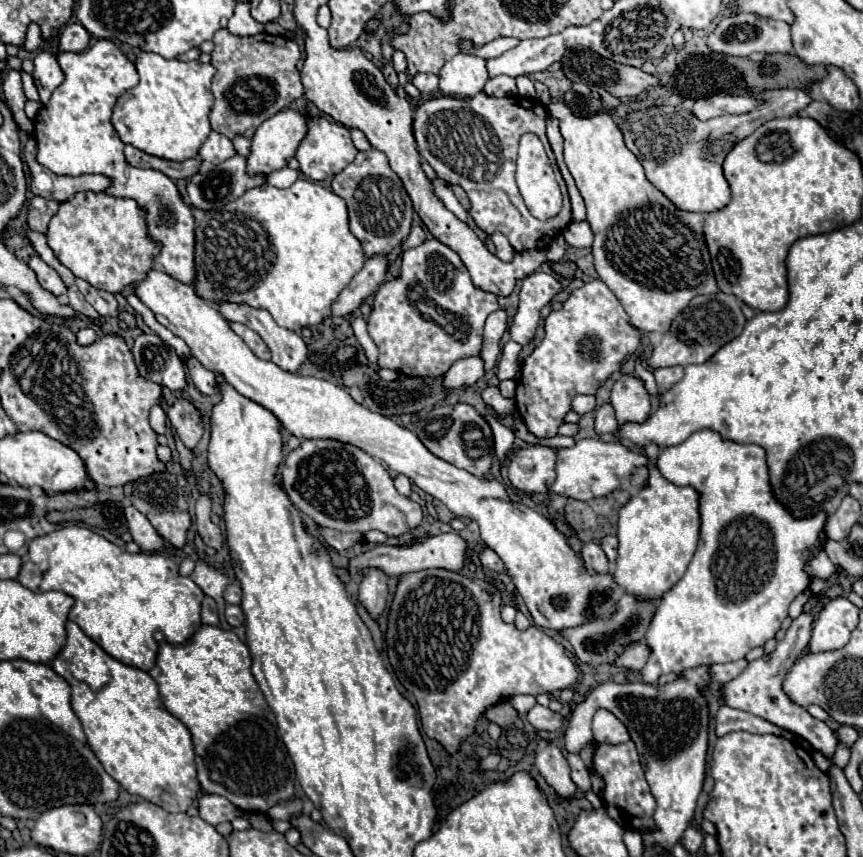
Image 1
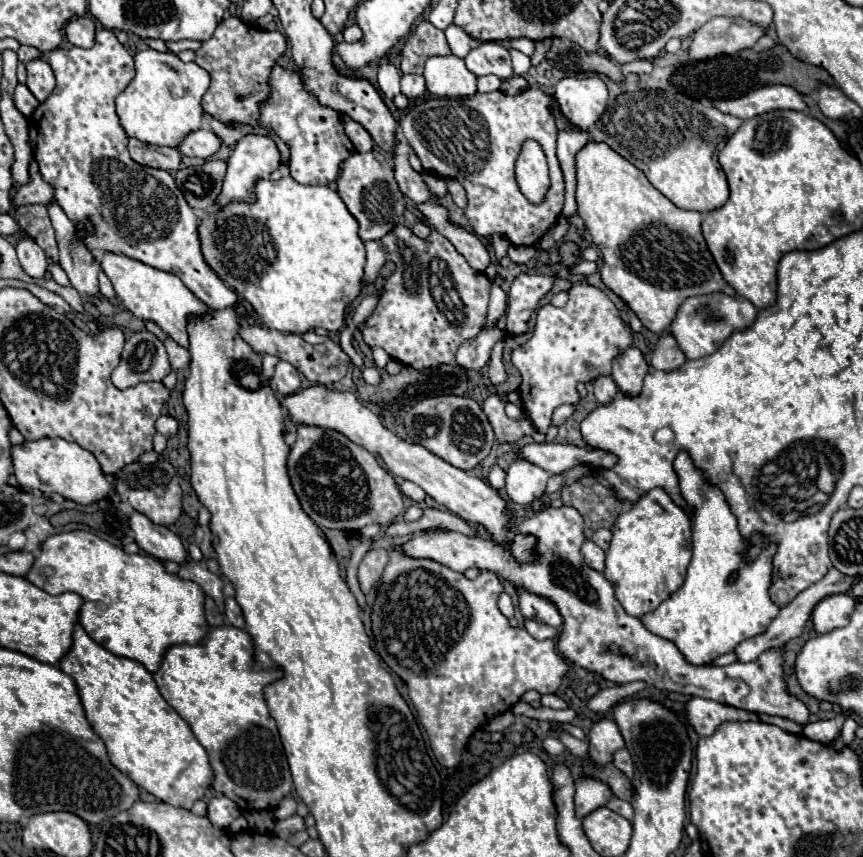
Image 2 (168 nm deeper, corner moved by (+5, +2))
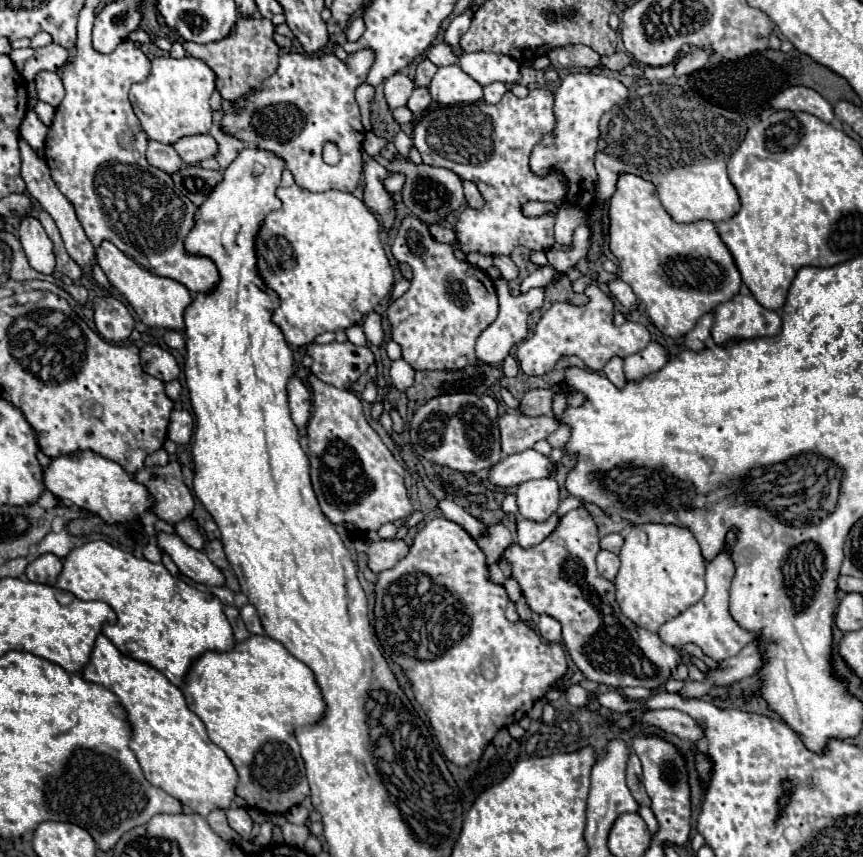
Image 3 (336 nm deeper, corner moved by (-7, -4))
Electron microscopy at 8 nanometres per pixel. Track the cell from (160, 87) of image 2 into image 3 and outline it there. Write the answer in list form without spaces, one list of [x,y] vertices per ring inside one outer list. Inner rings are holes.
[[[160,56],[152,60],[150,76],[130,88],[130,102],[144,132],[150,140],[162,144],[174,144],[184,136],[208,134],[212,128],[210,96],[216,90],[214,72],[192,56],[176,60],[172,56]]]

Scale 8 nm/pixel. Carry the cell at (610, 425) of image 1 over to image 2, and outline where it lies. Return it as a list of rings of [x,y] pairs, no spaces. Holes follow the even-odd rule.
[[[610,374],[598,376],[592,384],[594,384],[594,396],[598,404],[608,404],[614,398],[614,394],[618,392],[618,386]]]

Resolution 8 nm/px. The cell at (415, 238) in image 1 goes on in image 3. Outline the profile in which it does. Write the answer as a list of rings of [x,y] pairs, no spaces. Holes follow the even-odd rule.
[[[432,224],[430,226],[430,234],[434,240],[438,242],[448,242],[448,244],[456,244],[456,238],[454,238],[454,230],[452,228],[446,228],[446,226],[438,226],[438,224]]]

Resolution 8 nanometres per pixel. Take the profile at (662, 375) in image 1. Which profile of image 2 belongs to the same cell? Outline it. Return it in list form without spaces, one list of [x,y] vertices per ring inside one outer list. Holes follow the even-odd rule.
[[[670,332],[666,336],[662,336],[662,338],[658,338],[656,350],[654,350],[652,360],[650,360],[652,368],[656,368],[656,370],[676,370],[684,362],[686,362],[686,356],[678,348],[678,342]]]

